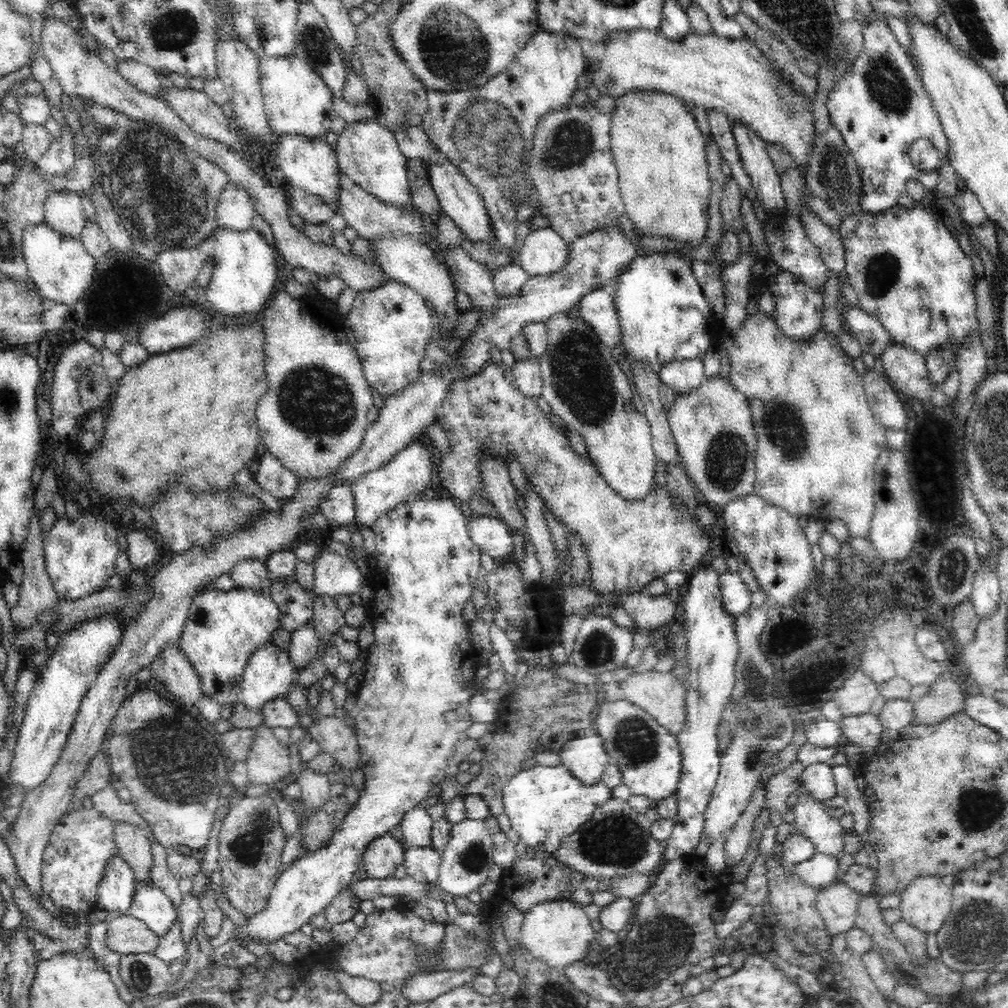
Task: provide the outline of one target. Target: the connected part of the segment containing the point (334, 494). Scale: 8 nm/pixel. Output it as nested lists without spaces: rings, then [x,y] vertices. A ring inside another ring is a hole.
[[[336,484],[318,502],[318,512],[324,514],[328,523],[336,527],[352,525],[354,521],[354,495],[351,485]]]

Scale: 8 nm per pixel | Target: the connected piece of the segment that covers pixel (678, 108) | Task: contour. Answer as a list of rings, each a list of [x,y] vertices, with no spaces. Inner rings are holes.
[[[636,91],[625,94],[623,97],[615,99],[615,108],[611,112],[612,132],[611,151],[613,161],[619,178],[620,193],[624,199],[625,212],[633,222],[633,228],[642,232],[643,236],[660,236],[660,238],[671,238],[676,242],[682,242],[686,247],[694,246],[698,248],[702,242],[706,241],[706,229],[708,224],[708,200],[710,196],[710,177],[706,156],[706,141],[699,130],[695,117],[689,113],[683,99],[672,96],[670,93],[659,93],[658,91]]]

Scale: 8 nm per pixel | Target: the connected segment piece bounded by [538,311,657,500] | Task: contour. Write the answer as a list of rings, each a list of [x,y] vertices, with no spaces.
[[[568,311],[552,314],[546,322],[547,352],[540,358],[543,388],[542,398],[548,403],[552,413],[560,416],[566,426],[576,431],[586,443],[590,461],[604,480],[622,497],[636,500],[648,496],[655,486],[656,462],[653,449],[650,423],[645,414],[638,412],[634,404],[637,396],[630,378],[622,372],[620,364],[605,348],[594,329],[581,317],[572,317]]]

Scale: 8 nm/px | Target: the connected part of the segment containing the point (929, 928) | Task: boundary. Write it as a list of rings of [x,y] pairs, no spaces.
[[[916,878],[901,892],[901,919],[925,936],[936,934],[951,911],[951,884],[943,878]]]

